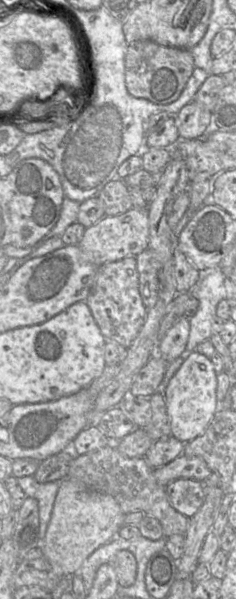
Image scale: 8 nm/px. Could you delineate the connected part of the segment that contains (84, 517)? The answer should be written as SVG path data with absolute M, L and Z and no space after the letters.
M63 479L45 538L39 538L38 548L59 576L71 577L96 549L118 535L124 518L125 514L113 496L91 490L80 481Z

